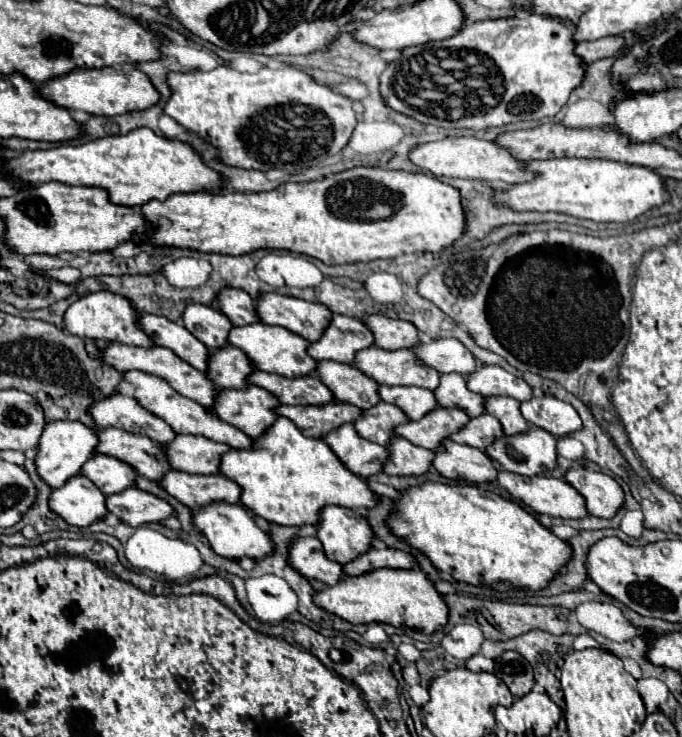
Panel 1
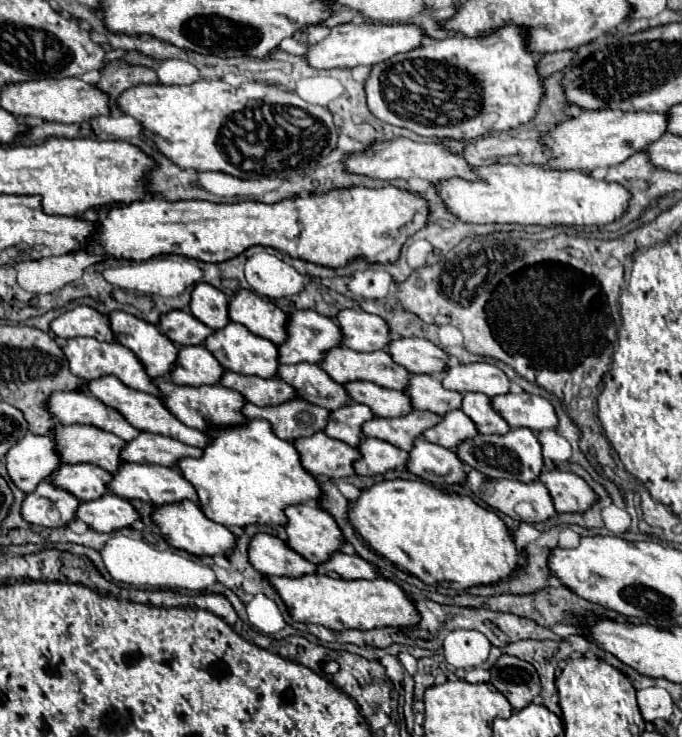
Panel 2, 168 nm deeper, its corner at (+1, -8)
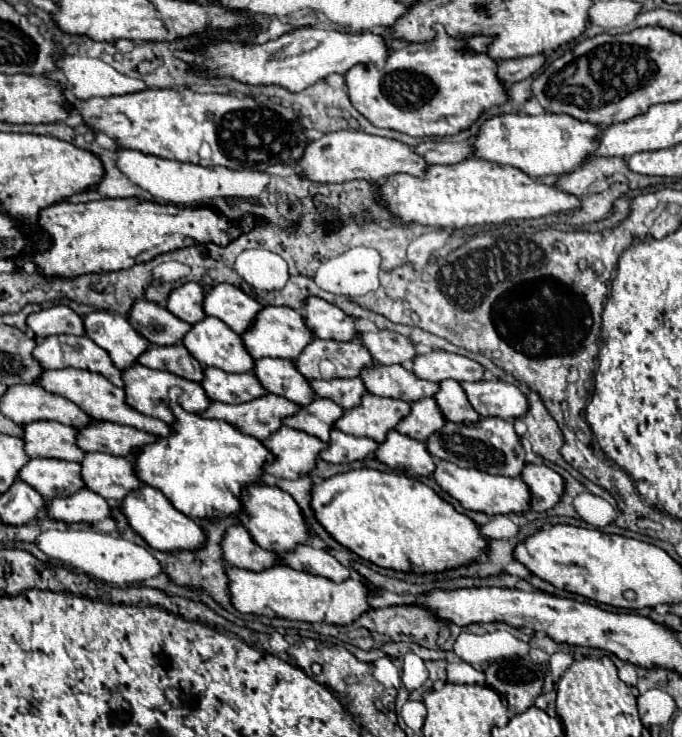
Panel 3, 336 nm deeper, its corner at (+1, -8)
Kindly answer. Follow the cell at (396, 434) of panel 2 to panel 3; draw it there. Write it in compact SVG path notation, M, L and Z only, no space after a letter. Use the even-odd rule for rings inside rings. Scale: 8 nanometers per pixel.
M364 394L362 402L350 410L346 410L336 422L334 428L352 434L366 436L376 442L386 440L386 432L394 430L394 424L402 420L410 412L410 404L394 398L380 398L374 394Z

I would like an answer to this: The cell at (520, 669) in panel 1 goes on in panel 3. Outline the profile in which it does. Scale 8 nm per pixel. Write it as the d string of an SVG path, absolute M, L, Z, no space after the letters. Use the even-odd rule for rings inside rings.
M524 658L490 662L486 668L486 686L508 700L512 714L520 714L542 694L544 676L538 666Z

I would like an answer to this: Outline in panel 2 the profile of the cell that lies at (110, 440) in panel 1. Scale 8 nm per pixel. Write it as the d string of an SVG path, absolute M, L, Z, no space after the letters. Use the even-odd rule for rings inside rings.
M58 424L54 432L58 440L58 452L66 464L96 464L110 474L118 472L124 464L122 448L126 442L112 432L94 426L62 426Z

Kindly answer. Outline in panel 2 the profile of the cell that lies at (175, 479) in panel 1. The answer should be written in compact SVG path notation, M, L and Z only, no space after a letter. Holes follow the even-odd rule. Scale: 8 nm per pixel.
M124 462L122 468L114 474L114 480L108 484L108 488L126 498L126 500L144 500L154 506L164 506L164 504L176 504L182 500L198 500L196 488L182 476L182 472L166 466L156 466L156 464L130 464Z

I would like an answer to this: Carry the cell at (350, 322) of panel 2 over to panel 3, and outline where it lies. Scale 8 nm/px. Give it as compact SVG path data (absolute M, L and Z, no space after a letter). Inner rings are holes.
M308 296L304 300L304 322L316 338L326 338L326 340L334 338L340 342L358 340L354 318L346 316L346 312L342 312L340 308L322 298Z

